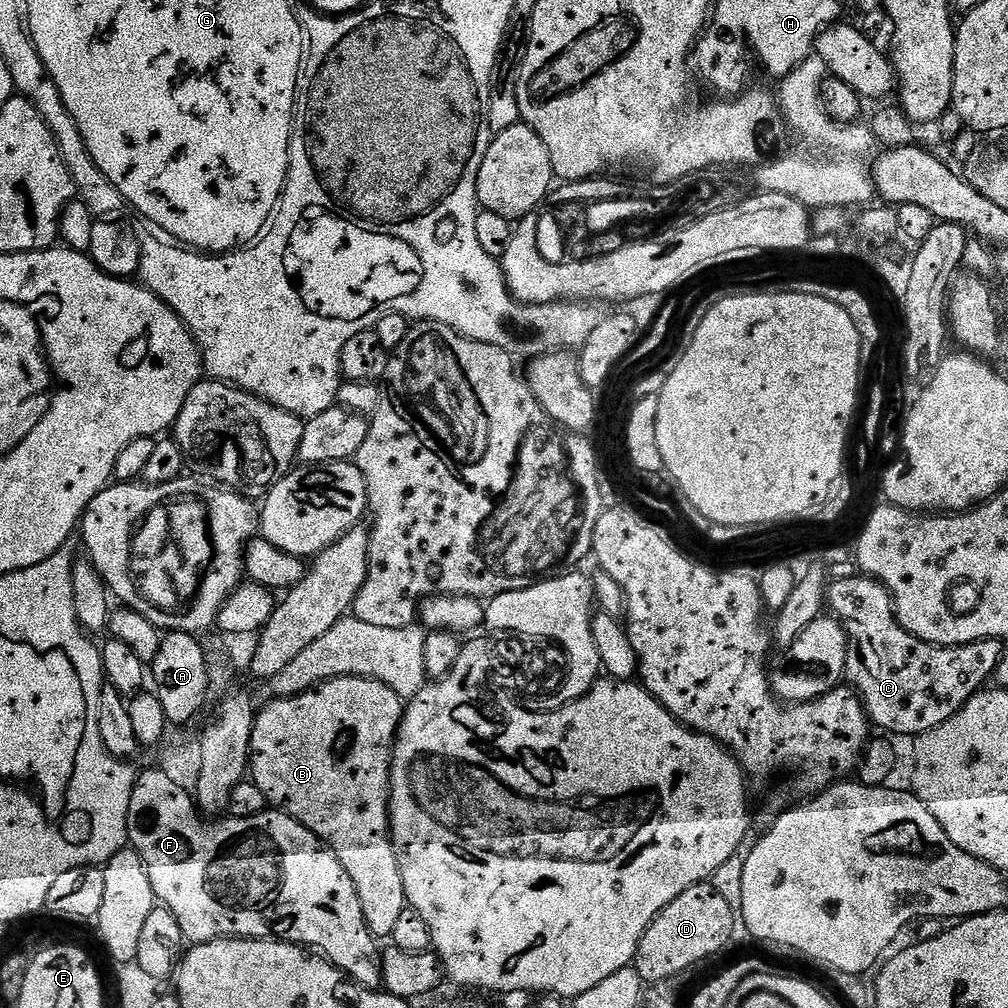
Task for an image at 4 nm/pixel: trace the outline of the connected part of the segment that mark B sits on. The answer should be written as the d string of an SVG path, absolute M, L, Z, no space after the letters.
M337 676L334 680L325 680L317 684L308 692L301 692L299 696L276 698L271 702L273 704L266 705L261 712L259 709L254 716L250 753L251 783L256 784L258 790L262 790L262 794L273 809L302 822L306 830L314 833L324 843L325 848L329 848L336 855L338 862L342 862L342 870L350 874L354 882L354 890L358 890L358 902L362 902L362 918L366 918L366 926L370 934L375 936L377 941L387 941L394 934L394 926L398 923L402 910L408 907L406 890L402 886L402 870L398 870L398 858L394 854L388 819L388 782L392 769L392 747L396 745L396 732L400 729L400 720L404 717L405 701L401 700L398 694L394 694L390 686L382 686L382 682L374 682L361 676Z

